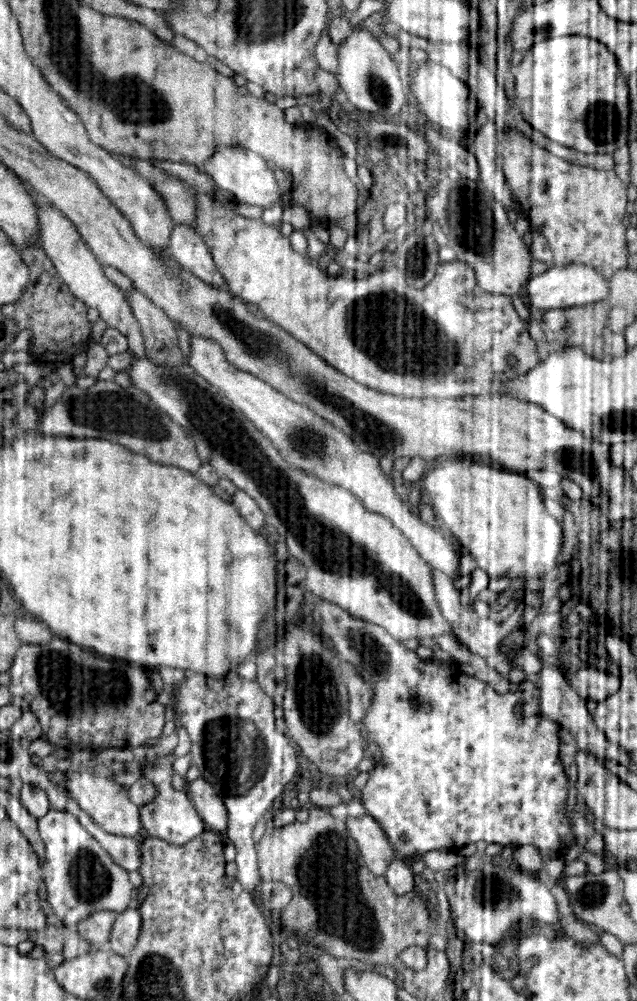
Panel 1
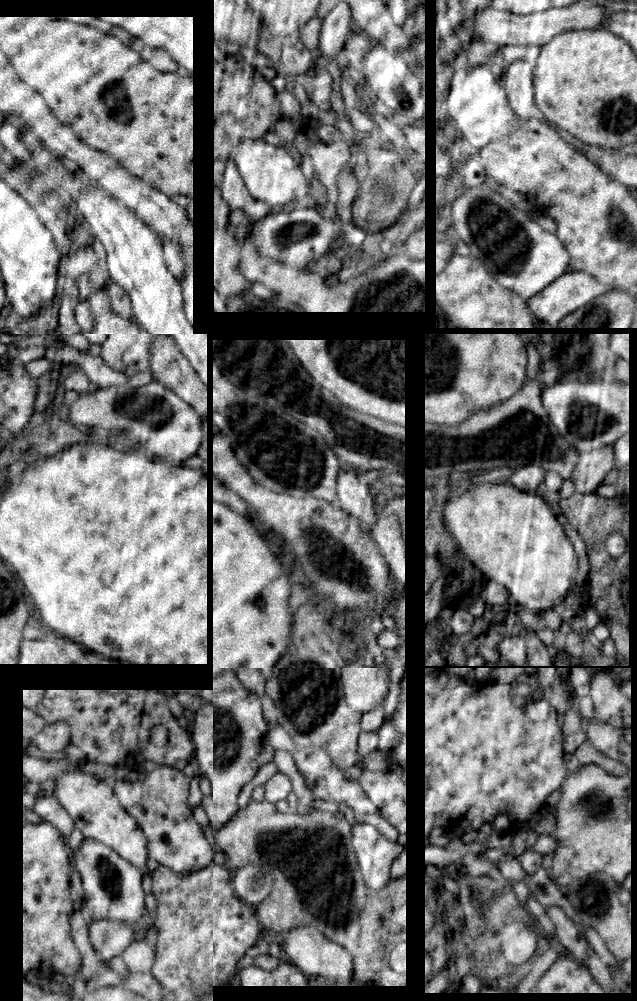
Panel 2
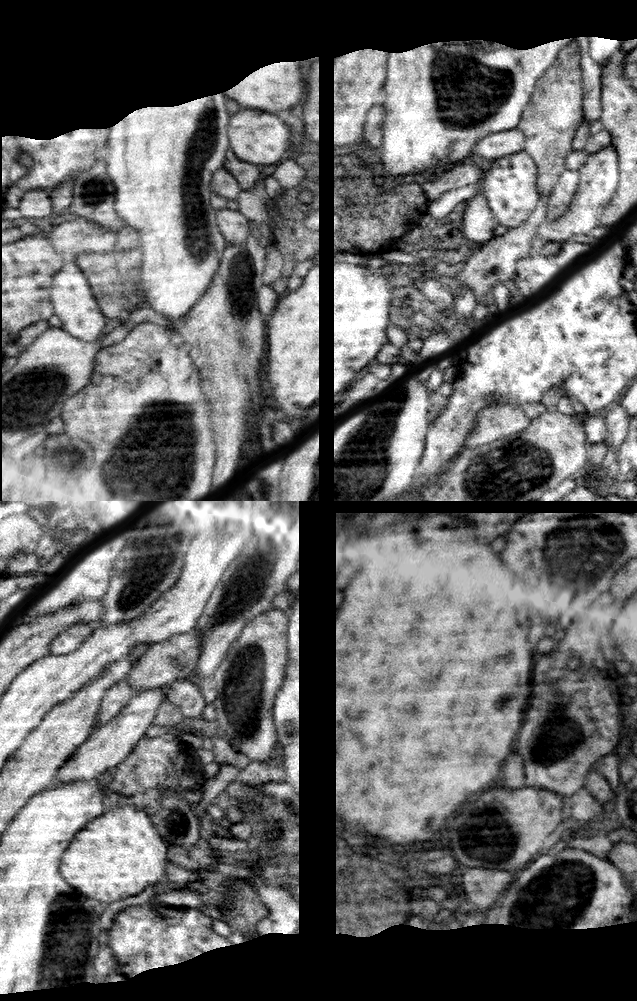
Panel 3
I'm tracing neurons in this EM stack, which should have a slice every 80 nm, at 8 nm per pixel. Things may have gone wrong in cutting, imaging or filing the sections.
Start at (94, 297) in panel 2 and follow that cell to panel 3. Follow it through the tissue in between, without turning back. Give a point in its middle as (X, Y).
(185, 694)

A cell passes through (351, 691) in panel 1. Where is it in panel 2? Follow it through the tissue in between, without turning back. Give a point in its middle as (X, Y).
(365, 676)

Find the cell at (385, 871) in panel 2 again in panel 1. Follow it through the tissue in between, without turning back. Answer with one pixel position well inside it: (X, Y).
(377, 850)

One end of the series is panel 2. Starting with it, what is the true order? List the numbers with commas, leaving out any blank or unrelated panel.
2, 3, 1

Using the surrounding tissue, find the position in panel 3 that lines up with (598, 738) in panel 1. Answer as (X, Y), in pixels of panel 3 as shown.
(532, 217)

